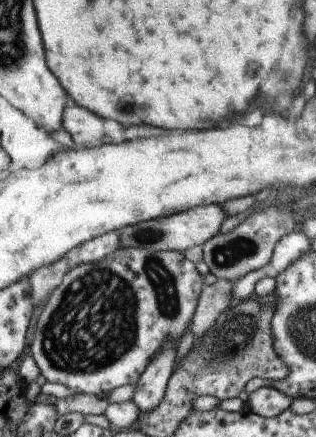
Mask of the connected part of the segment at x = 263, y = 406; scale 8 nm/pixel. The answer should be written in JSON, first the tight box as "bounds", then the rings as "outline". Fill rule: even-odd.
{"bounds":[245,386,293,417],"outline":[[[263,386],[251,392],[245,402],[245,409],[261,417],[275,417],[290,406],[293,398],[280,392],[276,387]]]}

